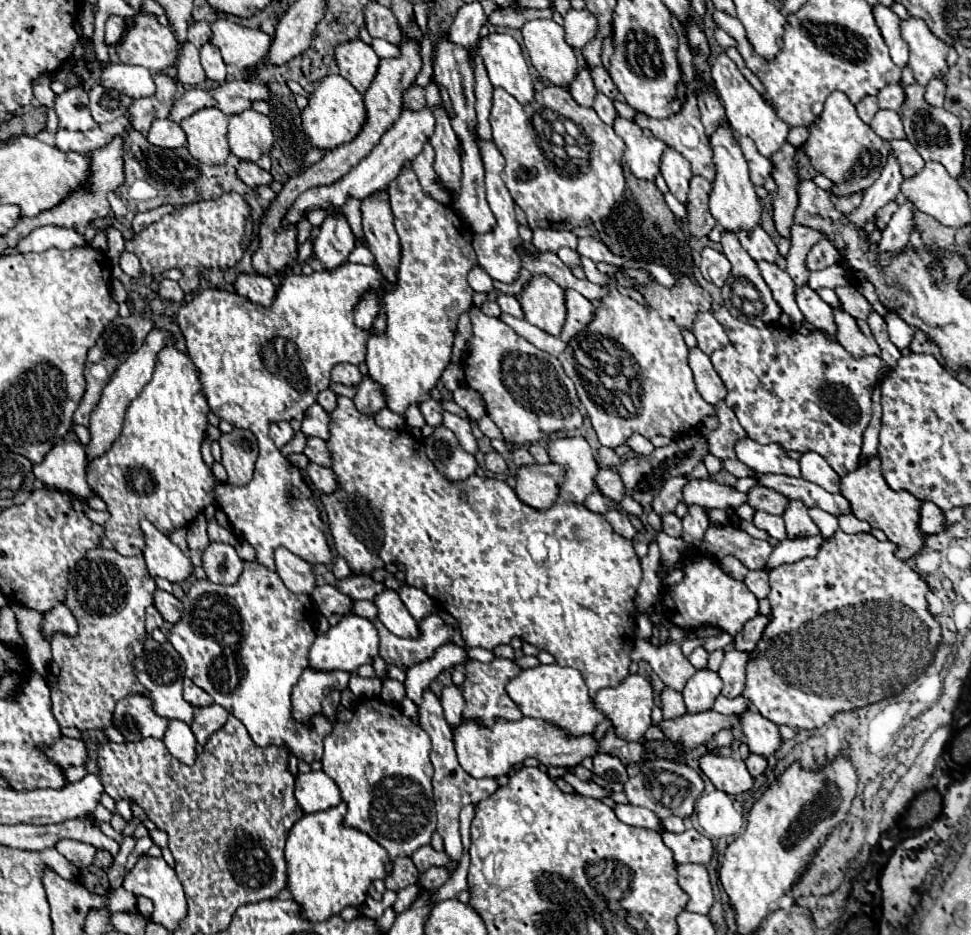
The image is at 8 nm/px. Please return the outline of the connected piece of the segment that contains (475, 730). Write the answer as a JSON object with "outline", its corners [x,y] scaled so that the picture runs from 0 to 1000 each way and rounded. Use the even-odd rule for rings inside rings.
{"outline":[[[537,767],[535,771],[520,771],[520,769],[510,769],[506,778],[497,775],[493,769],[475,769],[473,775],[467,778],[467,795],[469,803],[473,810],[475,820],[487,829],[487,831],[516,831],[526,825],[530,816],[539,816],[543,810],[553,812],[561,820],[592,820],[596,818],[602,810],[611,810],[617,803],[625,803],[633,810],[637,810],[644,818],[646,816],[658,816],[660,810],[673,812],[675,810],[675,799],[681,797],[681,793],[670,793],[668,803],[660,793],[656,795],[642,795],[642,790],[633,790],[629,786],[629,780],[625,782],[623,790],[615,795],[609,786],[600,786],[594,790],[586,790],[580,780],[570,778],[567,773],[559,773],[557,769],[547,769],[547,767]]]}

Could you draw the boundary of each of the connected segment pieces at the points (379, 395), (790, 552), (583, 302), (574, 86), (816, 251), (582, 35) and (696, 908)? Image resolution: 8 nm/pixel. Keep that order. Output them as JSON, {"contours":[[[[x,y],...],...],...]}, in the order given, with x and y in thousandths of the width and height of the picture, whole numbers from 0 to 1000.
{"contours":[[[[380,401],[374,403],[374,407],[370,410],[368,416],[370,418],[368,418],[364,429],[366,429],[366,433],[370,435],[372,442],[382,444],[382,442],[388,442],[388,440],[392,440],[396,435],[394,414],[388,407],[384,407]]],[[[846,572],[837,574],[811,574],[800,585],[796,585],[796,591],[792,594],[790,606],[798,609],[804,602],[819,602],[827,596],[839,596],[843,589],[843,581],[848,581]]],[[[582,309],[582,328],[584,328],[584,341],[578,352],[578,365],[586,365],[592,360],[609,341],[611,341],[611,326],[607,320],[602,320],[598,313],[590,309]]],[[[602,72],[594,82],[592,87],[588,89],[586,93],[586,99],[588,104],[598,112],[598,114],[609,114],[611,112],[611,104],[613,104],[613,91],[607,82],[607,72]]],[[[850,253],[843,260],[839,260],[837,266],[833,268],[833,273],[829,277],[829,286],[833,290],[846,290],[854,283],[860,283],[862,277],[864,277],[864,268],[862,268],[860,260]]],[[[588,10],[582,18],[580,18],[580,31],[582,31],[582,44],[590,50],[590,52],[598,52],[602,50],[605,44],[609,44],[615,35],[615,20],[605,12],[592,12]]],[[[705,923],[703,927],[697,927],[697,942],[699,949],[710,957],[710,964],[705,968],[708,974],[728,976],[732,972],[734,953],[726,927],[720,927],[716,923]]]]}

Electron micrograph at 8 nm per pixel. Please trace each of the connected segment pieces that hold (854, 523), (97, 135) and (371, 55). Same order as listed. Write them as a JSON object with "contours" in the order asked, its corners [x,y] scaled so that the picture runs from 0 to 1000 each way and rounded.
{"contours":[[[[876,549],[864,551],[862,557],[864,557],[864,566],[870,568],[870,570],[887,570],[887,568],[895,570],[895,568],[897,568],[897,564],[895,564],[893,557],[885,557],[885,555],[883,555],[881,551],[876,551]]],[[[102,136],[92,138],[92,140],[61,138],[59,149],[57,149],[57,157],[63,161],[79,161],[83,166],[90,166],[92,161],[110,155],[110,151],[112,151],[112,147]]],[[[370,40],[357,46],[349,46],[345,50],[345,65],[349,72],[349,80],[357,84],[368,97],[378,97],[382,84],[386,82],[386,72],[390,61],[386,55],[374,46]]]]}

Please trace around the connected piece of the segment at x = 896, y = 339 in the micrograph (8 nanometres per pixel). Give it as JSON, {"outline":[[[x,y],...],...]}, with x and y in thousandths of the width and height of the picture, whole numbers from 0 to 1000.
{"outline":[[[920,328],[913,330],[913,335],[911,335],[909,341],[911,341],[911,345],[913,345],[916,365],[918,365],[926,375],[930,375],[932,371],[936,371],[936,367],[940,365],[942,352],[940,352],[938,348],[934,348]]]}

